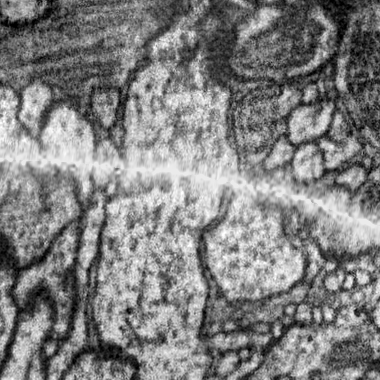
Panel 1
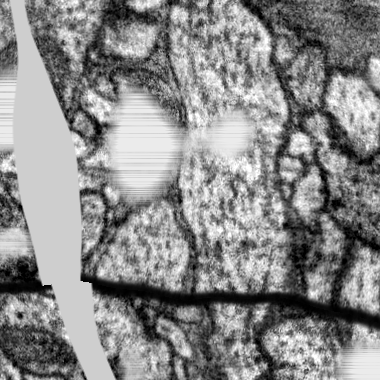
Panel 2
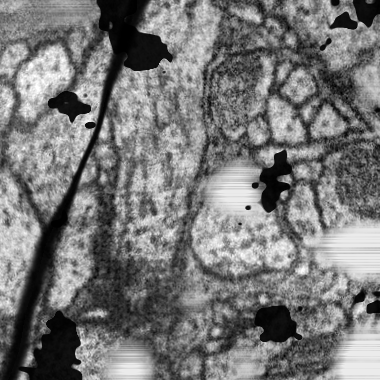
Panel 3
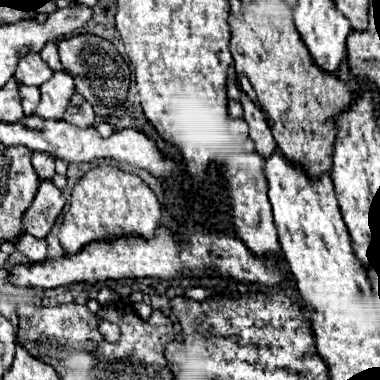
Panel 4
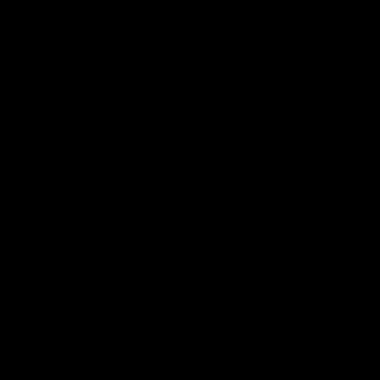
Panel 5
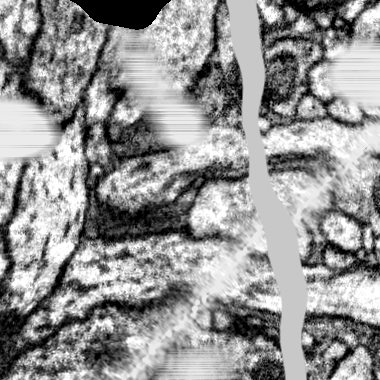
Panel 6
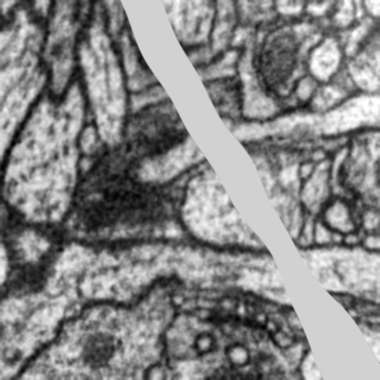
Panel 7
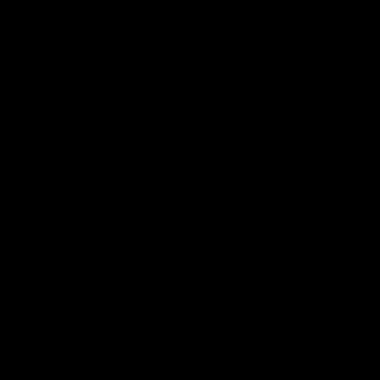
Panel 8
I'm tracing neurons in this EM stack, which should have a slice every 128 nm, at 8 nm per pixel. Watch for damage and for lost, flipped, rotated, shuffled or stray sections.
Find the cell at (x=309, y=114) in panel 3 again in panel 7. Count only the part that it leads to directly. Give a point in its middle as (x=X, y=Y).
(x=327, y=97)

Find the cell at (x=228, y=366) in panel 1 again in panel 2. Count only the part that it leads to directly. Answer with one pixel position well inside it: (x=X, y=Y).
(x=167, y=329)

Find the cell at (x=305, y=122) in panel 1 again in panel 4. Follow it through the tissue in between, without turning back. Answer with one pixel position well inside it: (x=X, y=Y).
(x=33, y=71)

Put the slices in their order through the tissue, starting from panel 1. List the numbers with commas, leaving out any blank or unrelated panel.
1, 2, 3, 4, 6, 7

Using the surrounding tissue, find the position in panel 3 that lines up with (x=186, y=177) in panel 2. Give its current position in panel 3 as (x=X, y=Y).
(x=203, y=168)

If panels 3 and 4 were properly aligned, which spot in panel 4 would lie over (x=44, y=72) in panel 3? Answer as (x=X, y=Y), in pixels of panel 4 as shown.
(x=316, y=40)

